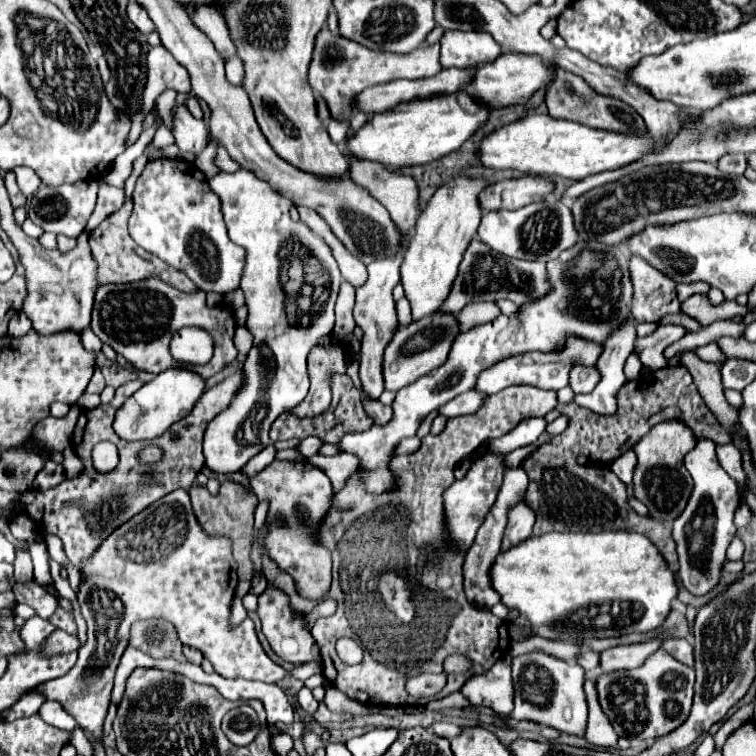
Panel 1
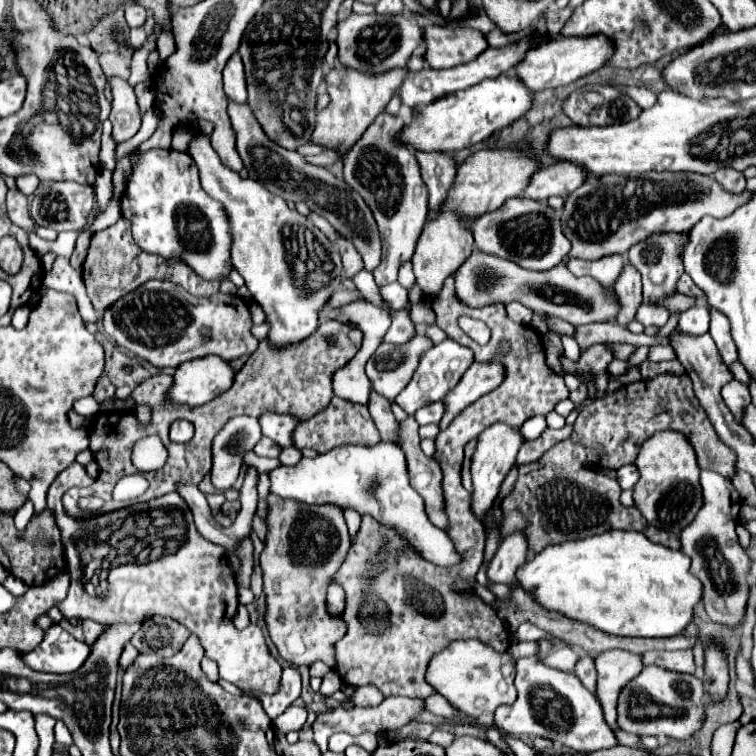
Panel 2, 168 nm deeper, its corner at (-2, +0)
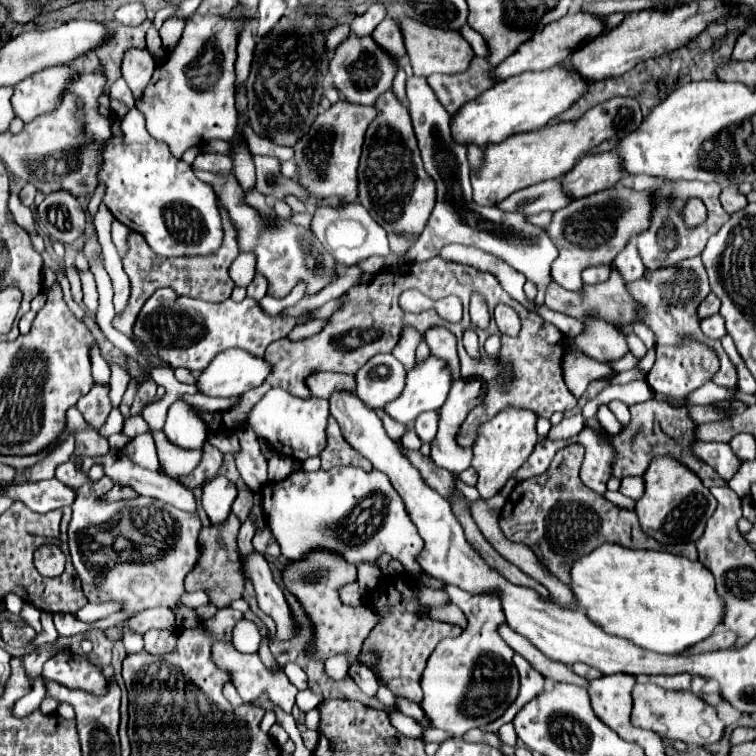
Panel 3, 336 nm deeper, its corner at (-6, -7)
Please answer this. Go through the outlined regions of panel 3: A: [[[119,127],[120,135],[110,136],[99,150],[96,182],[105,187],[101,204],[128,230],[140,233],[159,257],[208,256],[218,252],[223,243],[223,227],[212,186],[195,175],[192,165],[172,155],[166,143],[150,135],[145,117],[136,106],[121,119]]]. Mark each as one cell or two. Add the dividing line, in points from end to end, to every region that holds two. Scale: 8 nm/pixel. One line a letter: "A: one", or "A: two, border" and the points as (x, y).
A: one

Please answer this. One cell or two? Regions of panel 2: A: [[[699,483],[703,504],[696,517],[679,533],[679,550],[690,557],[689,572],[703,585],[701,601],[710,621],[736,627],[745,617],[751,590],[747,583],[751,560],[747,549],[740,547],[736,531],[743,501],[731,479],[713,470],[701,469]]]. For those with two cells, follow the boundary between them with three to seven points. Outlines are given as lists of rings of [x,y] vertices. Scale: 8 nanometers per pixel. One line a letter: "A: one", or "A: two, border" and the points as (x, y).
A: one

